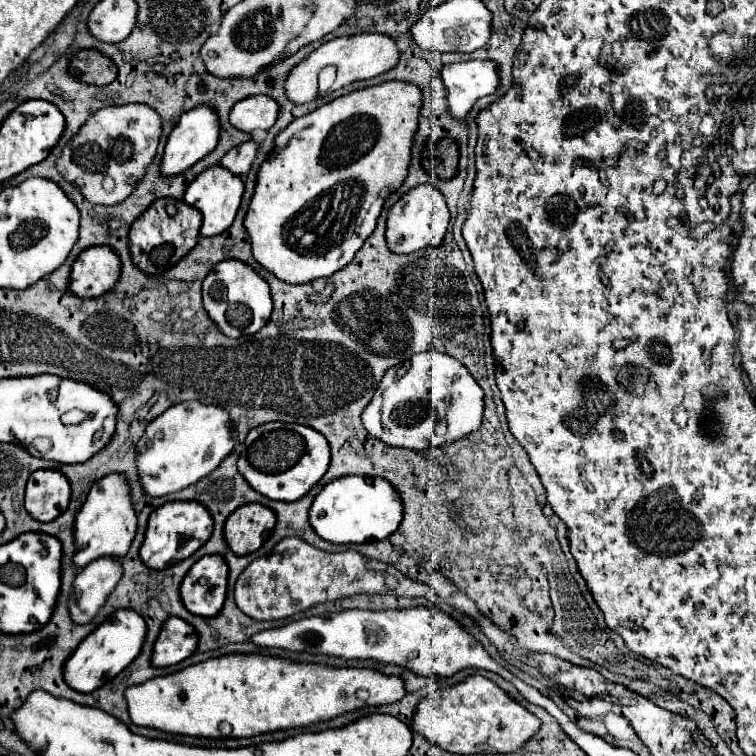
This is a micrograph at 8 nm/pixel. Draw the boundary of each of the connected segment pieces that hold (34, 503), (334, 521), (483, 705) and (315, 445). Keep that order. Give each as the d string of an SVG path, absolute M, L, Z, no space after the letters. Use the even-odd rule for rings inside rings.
M35 470L27 482L25 508L39 522L51 522L63 514L71 500L71 484L59 470Z
M343 476L329 482L311 506L313 530L335 544L361 544L389 538L403 522L403 500L391 482L367 476Z
M475 674L443 692L437 690L425 696L417 706L411 728L419 734L425 734L425 738L431 744L447 752L511 754L521 750L523 744L535 736L535 732L541 728L541 722L527 708L517 704L513 698L509 698L507 692L495 686L495 682ZM471 688L473 688L473 694L469 692Z
M269 422L253 428L245 440L245 452L239 456L239 472L253 490L283 502L303 498L327 472L331 464L331 448L323 434L303 424Z

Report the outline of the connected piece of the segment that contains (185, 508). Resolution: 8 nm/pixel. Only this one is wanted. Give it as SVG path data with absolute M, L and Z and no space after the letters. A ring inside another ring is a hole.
M191 500L167 502L159 506L149 518L147 534L141 546L141 558L149 568L163 570L179 560L189 558L211 538L211 534L213 534L213 518L205 506L201 506L199 502L191 502ZM179 536L189 536L189 542L183 548L179 548Z

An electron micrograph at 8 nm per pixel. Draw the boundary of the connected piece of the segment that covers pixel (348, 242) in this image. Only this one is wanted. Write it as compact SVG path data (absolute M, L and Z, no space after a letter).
M389 80L339 96L291 122L275 138L273 154L259 168L255 194L245 218L255 260L289 284L327 278L345 268L375 230L387 196L407 178L421 108L423 90L417 84Z

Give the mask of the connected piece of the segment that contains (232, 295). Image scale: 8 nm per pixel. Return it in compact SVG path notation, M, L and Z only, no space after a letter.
M223 260L203 280L203 306L219 330L231 338L261 330L273 310L269 284L241 260Z

